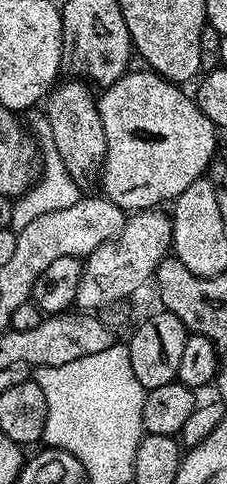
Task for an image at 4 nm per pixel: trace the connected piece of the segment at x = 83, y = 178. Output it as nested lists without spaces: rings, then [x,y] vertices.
[[[69,78],[58,83],[50,91],[44,101],[45,116],[49,119],[49,136],[53,139],[52,151],[59,154],[67,174],[79,186],[85,184],[98,183],[103,172],[105,153],[107,151],[107,141],[103,122],[99,118],[99,110],[94,93],[89,93],[90,87],[80,79]]]

